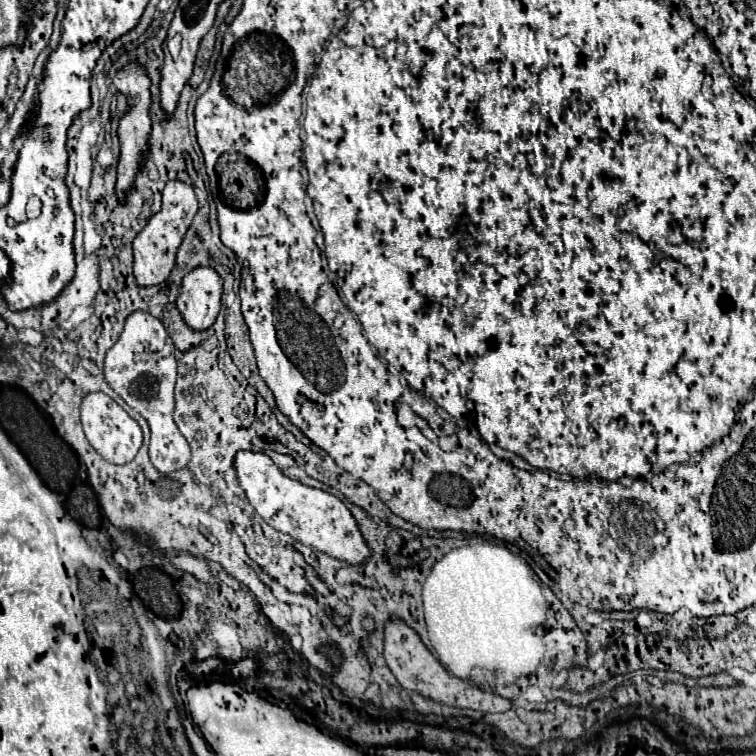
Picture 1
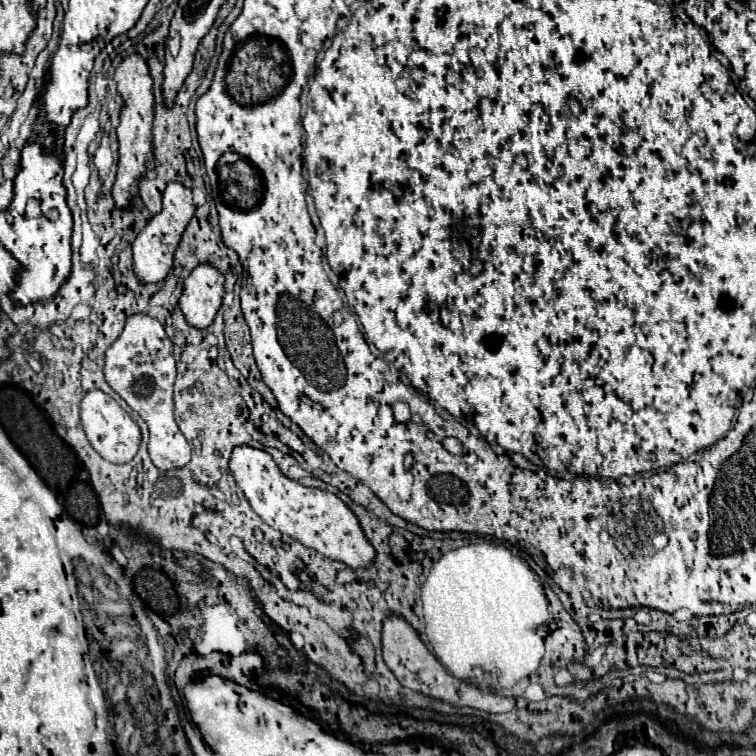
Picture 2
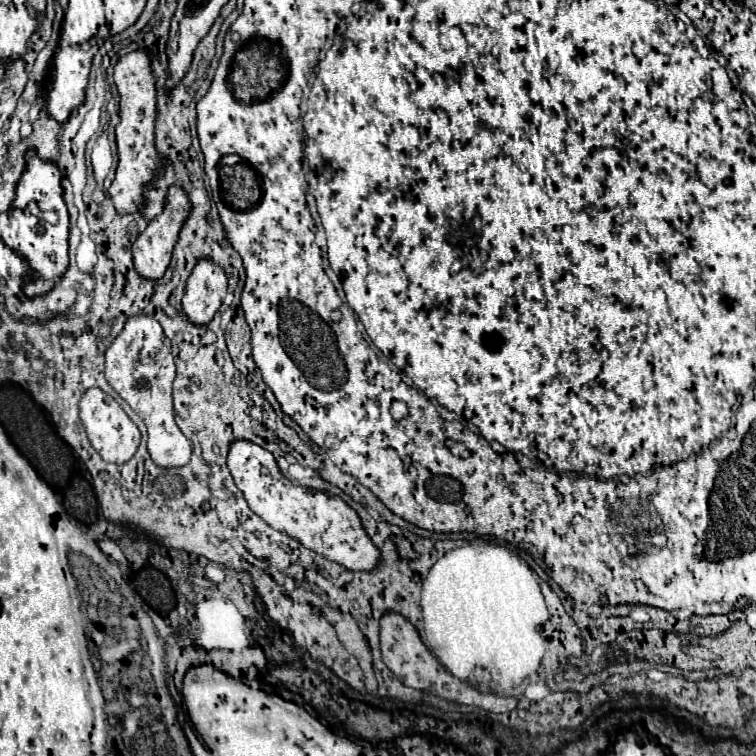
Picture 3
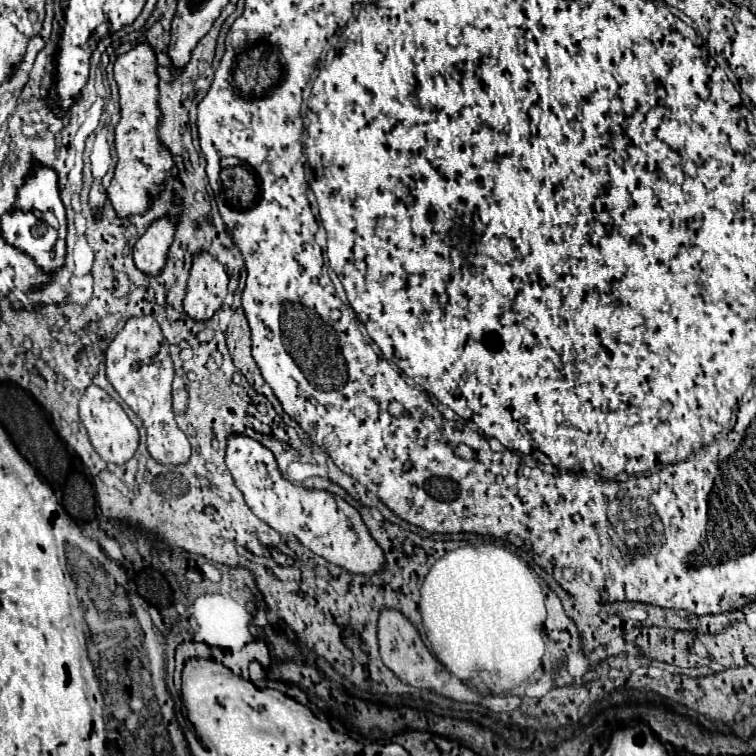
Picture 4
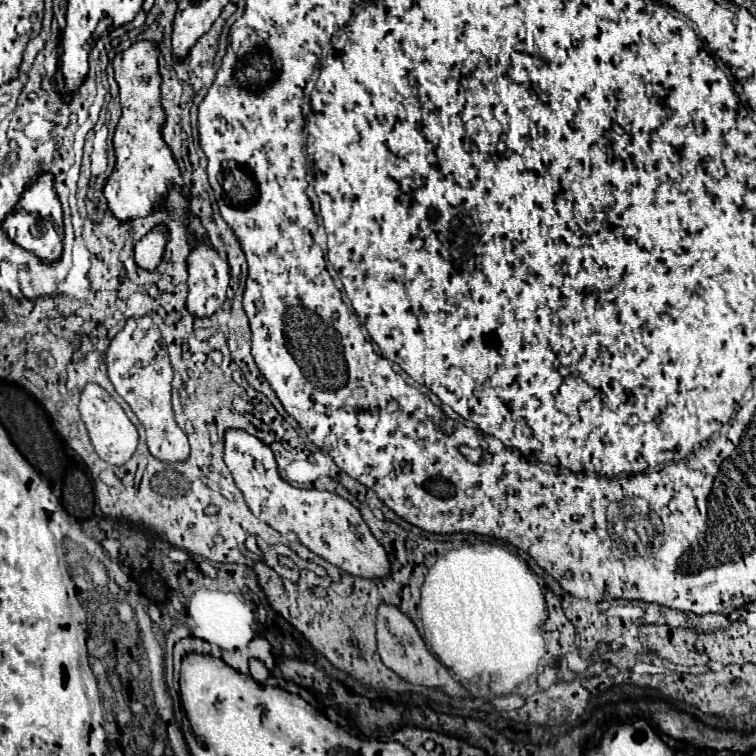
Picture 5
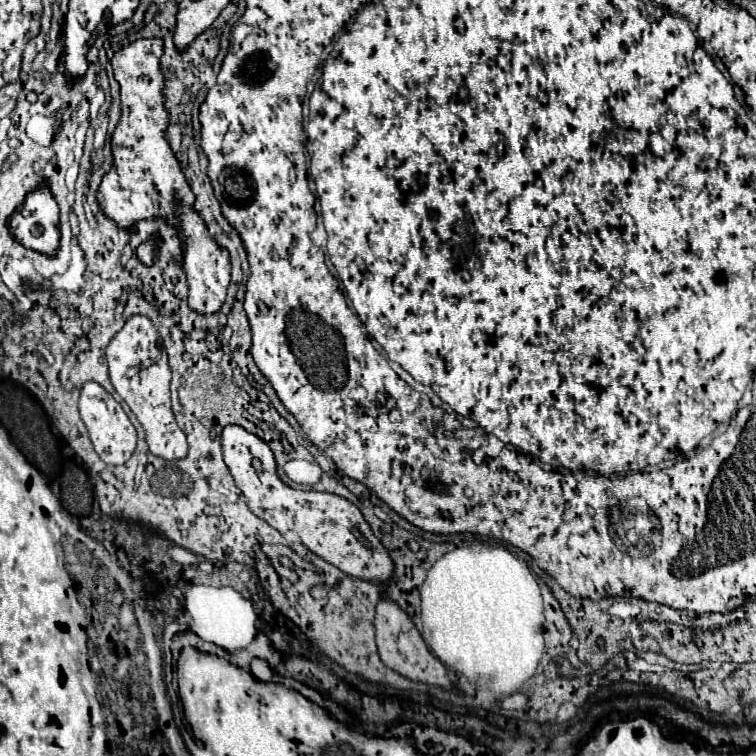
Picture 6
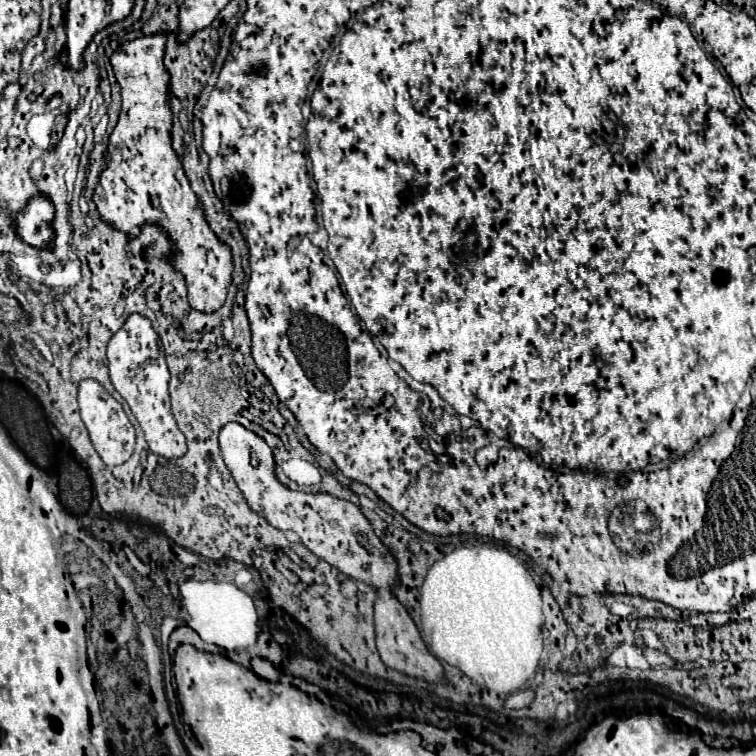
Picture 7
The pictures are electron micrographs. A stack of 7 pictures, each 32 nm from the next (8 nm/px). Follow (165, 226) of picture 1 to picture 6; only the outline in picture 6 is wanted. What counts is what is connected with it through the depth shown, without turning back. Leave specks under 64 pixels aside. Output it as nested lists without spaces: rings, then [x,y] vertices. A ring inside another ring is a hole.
[[[150,236],[146,242],[142,242],[138,248],[136,248],[136,256],[138,260],[144,264],[144,266],[152,266],[156,262],[156,248],[160,246],[160,238],[158,236]]]

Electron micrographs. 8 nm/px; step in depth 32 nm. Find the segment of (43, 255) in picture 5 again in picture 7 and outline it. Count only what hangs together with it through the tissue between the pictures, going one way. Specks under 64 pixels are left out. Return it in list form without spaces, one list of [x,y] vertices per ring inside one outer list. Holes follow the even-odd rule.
[[[44,194],[32,196],[28,204],[14,216],[16,234],[34,248],[52,248],[52,216],[56,208]]]

